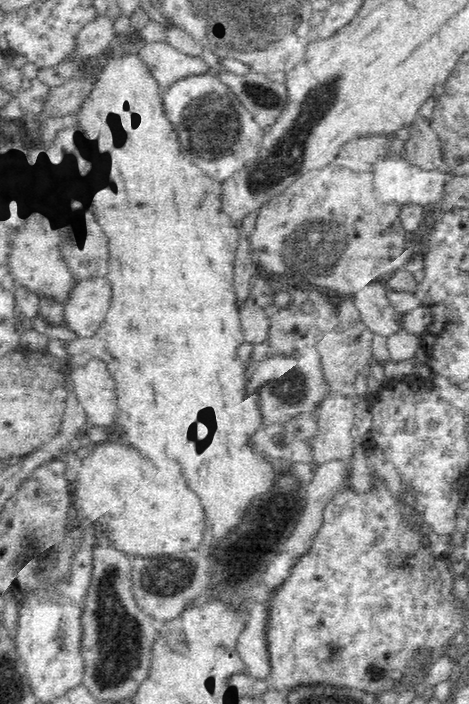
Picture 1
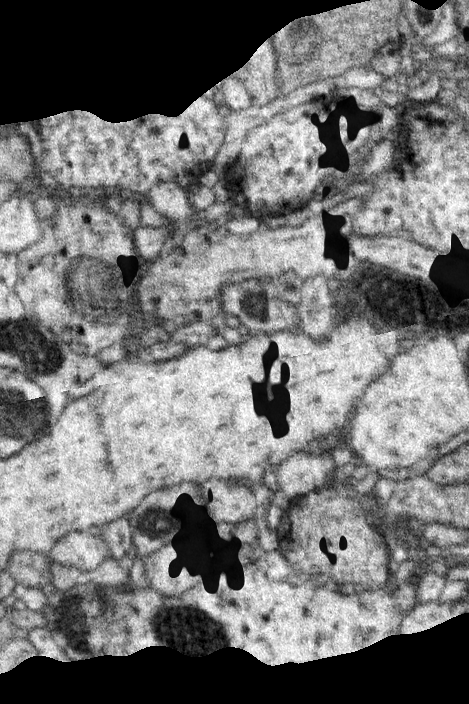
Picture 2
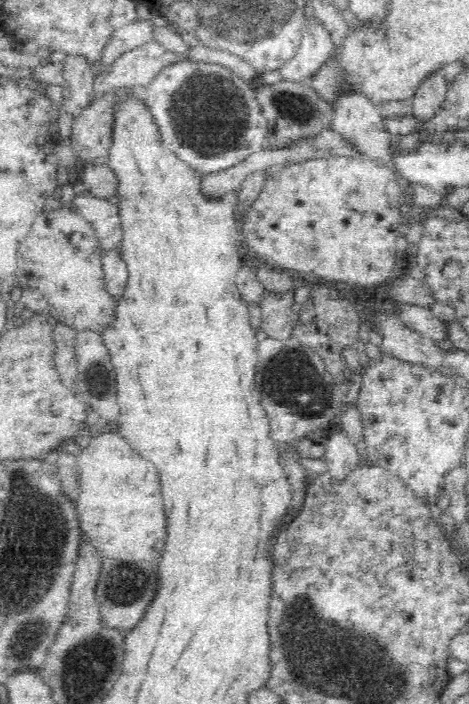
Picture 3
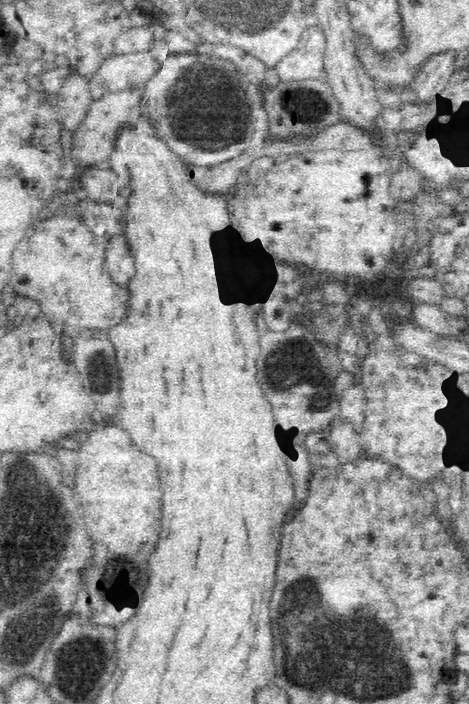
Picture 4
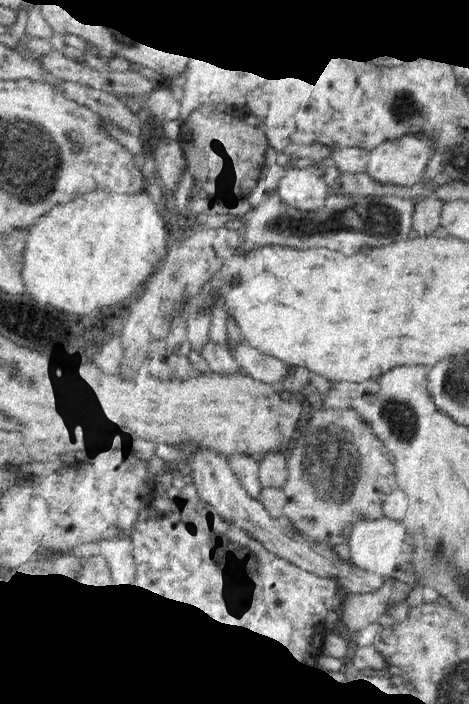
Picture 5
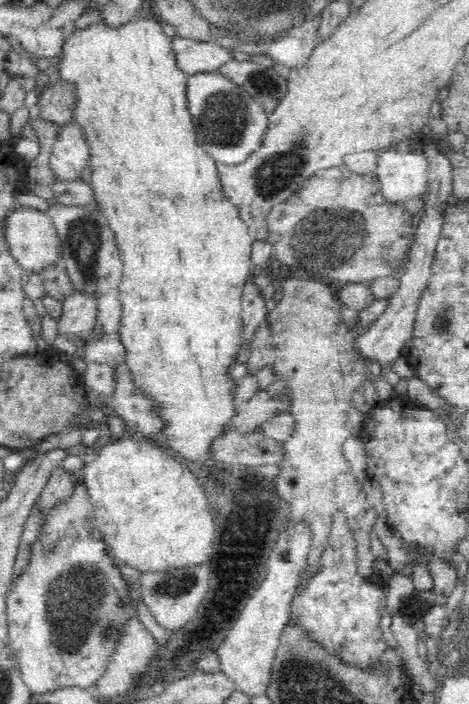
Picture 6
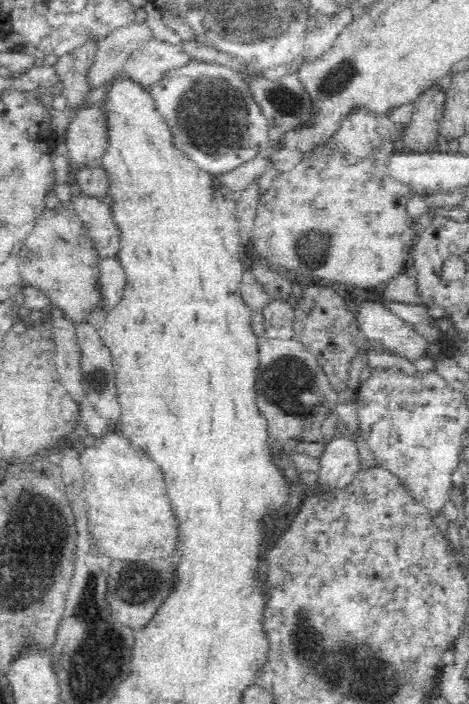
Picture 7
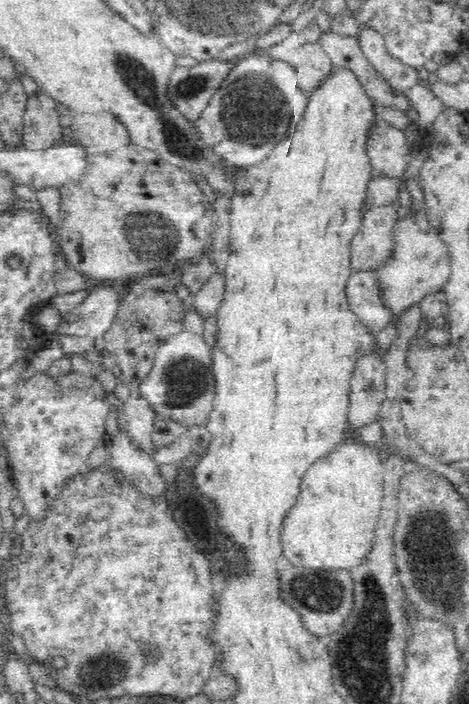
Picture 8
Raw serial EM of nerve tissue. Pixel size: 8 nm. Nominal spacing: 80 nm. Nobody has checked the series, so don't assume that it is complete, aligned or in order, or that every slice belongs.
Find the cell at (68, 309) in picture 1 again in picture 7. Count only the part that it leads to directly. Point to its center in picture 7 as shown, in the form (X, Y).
(113, 281)

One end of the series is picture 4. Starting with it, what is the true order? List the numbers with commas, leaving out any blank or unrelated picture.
4, 3, 7, 8, 1, 2, 6, 5

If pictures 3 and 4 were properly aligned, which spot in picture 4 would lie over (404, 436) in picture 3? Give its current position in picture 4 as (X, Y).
(407, 430)

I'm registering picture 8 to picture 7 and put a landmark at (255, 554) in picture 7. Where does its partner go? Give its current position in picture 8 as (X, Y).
(213, 546)

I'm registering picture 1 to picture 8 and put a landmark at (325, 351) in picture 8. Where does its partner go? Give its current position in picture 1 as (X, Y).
(135, 350)

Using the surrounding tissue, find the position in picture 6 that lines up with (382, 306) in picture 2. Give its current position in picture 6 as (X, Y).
(249, 516)

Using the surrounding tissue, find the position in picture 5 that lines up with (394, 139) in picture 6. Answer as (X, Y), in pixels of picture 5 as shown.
(414, 544)

